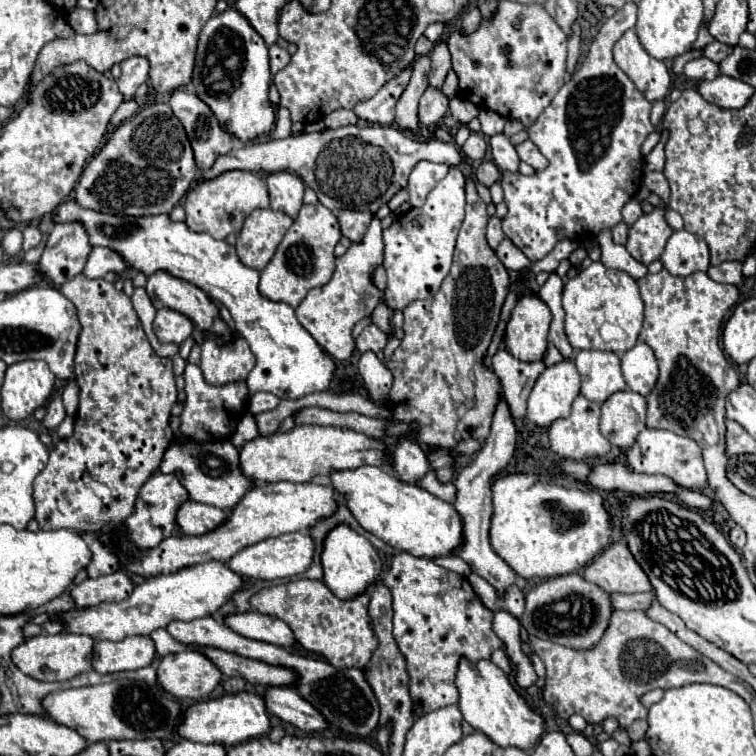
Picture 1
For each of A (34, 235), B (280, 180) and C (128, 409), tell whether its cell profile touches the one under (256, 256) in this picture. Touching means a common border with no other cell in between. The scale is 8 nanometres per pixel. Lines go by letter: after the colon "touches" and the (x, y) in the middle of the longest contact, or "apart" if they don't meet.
A: apart
B: touches (283, 211)
C: apart

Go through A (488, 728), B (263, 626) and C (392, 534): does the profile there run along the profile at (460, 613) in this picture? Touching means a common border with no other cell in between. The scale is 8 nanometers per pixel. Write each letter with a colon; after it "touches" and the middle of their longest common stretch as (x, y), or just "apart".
A: touches (457, 672)
B: apart
C: touches (414, 555)

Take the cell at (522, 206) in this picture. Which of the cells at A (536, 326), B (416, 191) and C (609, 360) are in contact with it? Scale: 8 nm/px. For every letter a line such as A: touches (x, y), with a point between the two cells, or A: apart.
A: apart
B: apart
C: apart

